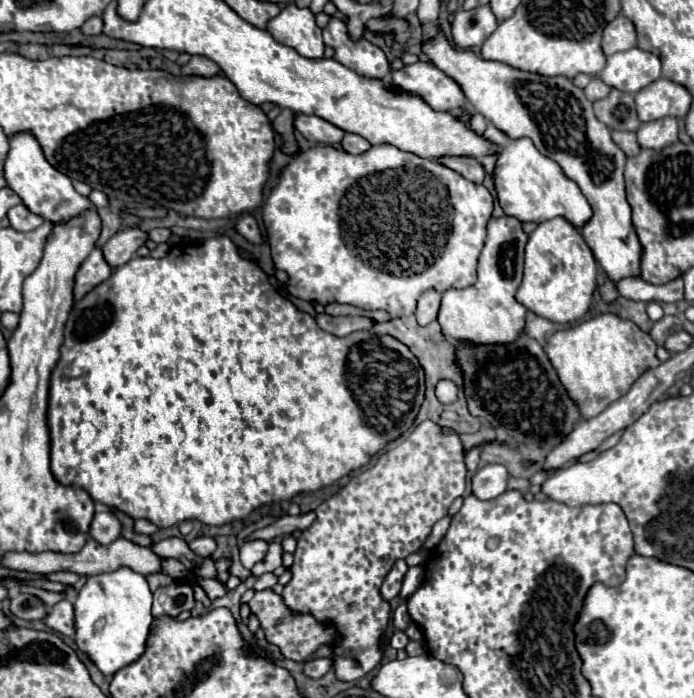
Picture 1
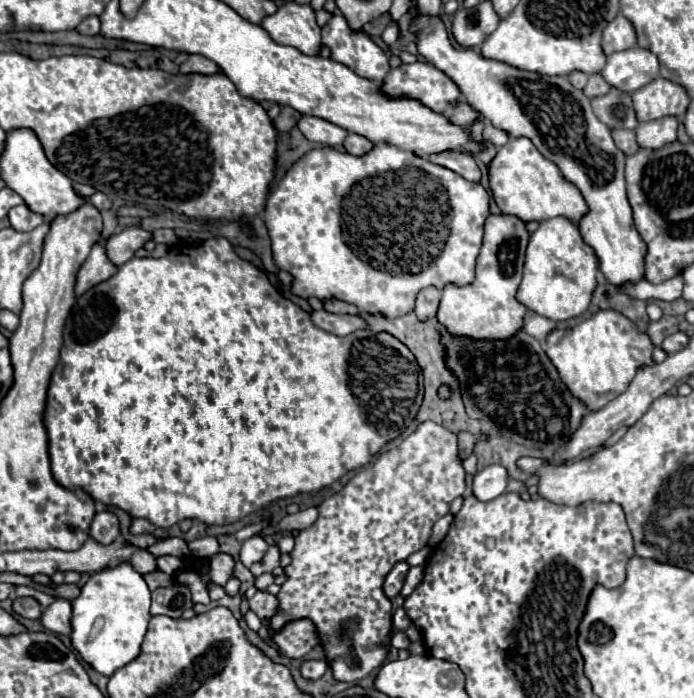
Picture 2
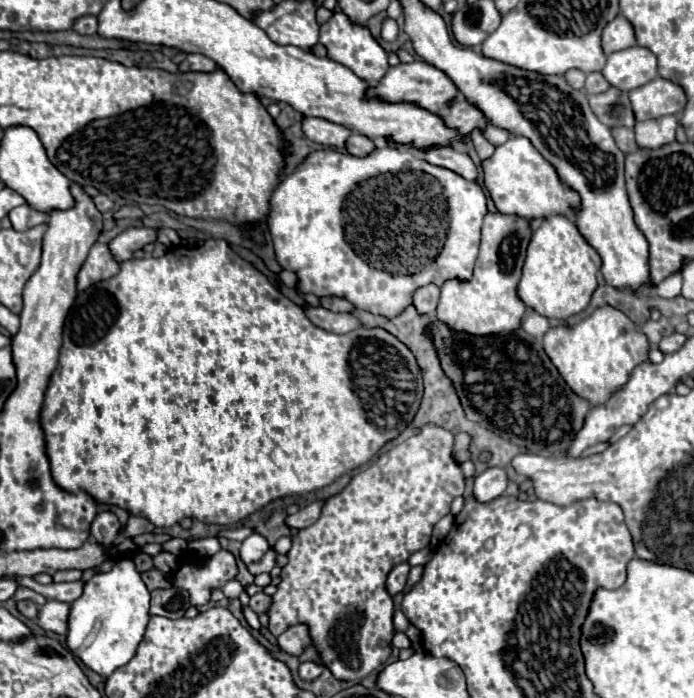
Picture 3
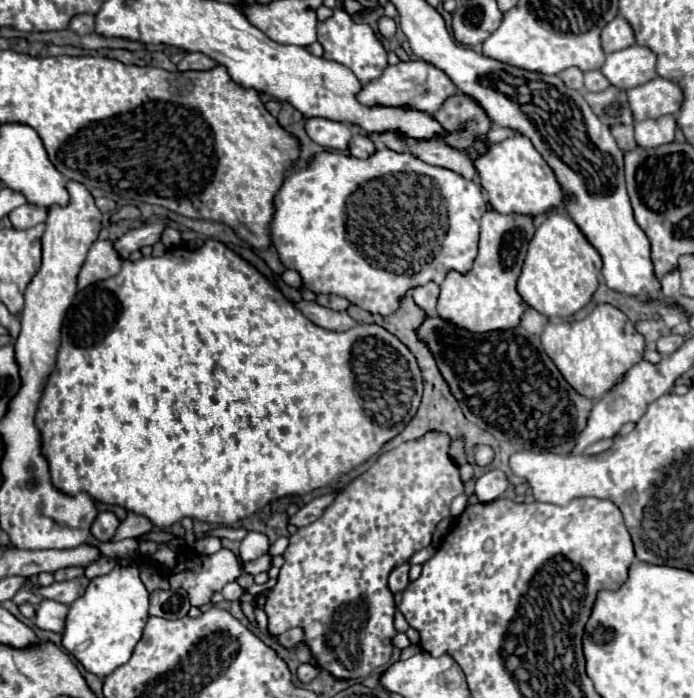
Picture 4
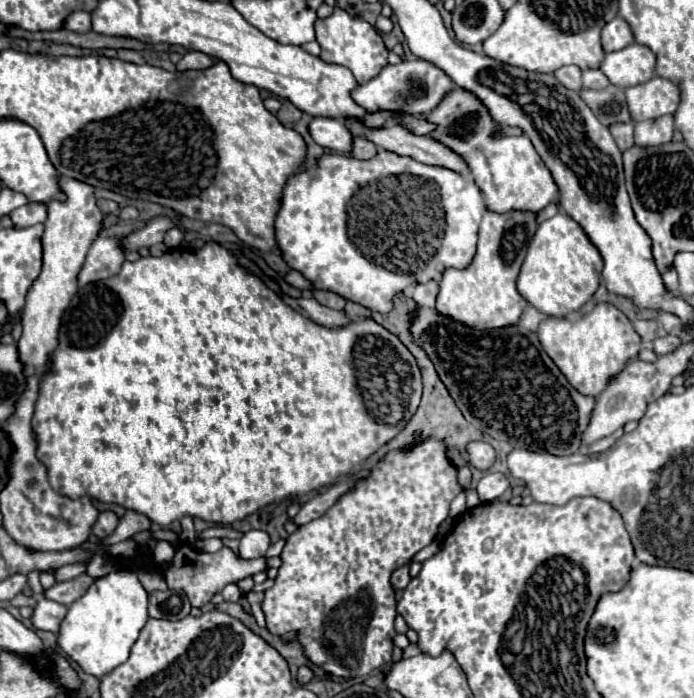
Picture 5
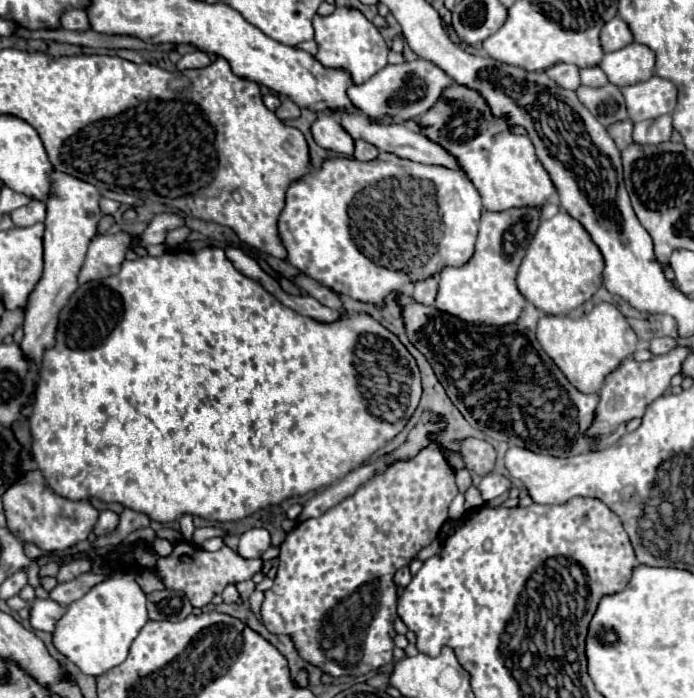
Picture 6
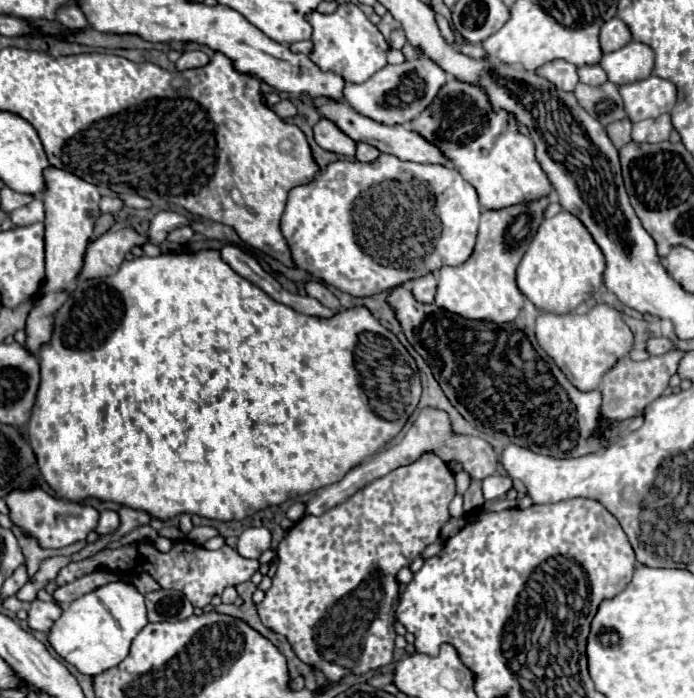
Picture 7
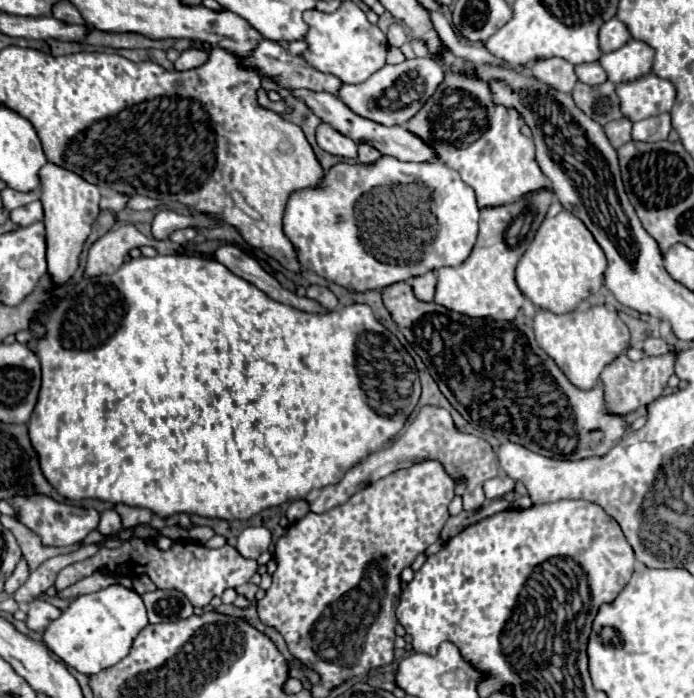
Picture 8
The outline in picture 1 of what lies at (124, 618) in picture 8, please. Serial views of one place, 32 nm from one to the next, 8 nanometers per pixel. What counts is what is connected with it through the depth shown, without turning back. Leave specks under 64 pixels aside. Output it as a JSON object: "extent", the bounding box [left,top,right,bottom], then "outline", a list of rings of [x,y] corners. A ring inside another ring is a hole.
{"extent":[74,568,152,676],"outline":[[[118,568],[90,576],[74,600],[74,642],[96,668],[110,676],[120,668],[132,664],[144,654],[144,642],[150,630],[152,592],[142,574],[132,568]]]}

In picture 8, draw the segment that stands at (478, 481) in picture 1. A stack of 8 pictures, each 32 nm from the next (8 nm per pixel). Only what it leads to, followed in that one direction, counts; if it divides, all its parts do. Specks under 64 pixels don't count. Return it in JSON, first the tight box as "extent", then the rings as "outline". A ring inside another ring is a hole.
{"extent":[484,474,516,498],"outline":[[[500,474],[484,484],[484,492],[486,492],[486,498],[500,498],[500,496],[512,492],[514,486],[516,486],[516,482],[512,478]]]}

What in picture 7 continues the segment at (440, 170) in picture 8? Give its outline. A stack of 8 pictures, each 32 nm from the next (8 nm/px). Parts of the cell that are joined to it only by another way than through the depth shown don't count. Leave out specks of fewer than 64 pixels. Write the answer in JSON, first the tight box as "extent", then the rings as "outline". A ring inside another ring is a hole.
{"extent":[282,154,480,296],"outline":[[[380,154],[372,164],[338,160],[318,172],[314,182],[292,188],[282,214],[282,234],[298,268],[352,296],[372,296],[420,276],[424,270],[432,272],[440,266],[464,264],[476,244],[478,218],[480,202],[476,190],[454,168],[402,162],[396,156]]]}

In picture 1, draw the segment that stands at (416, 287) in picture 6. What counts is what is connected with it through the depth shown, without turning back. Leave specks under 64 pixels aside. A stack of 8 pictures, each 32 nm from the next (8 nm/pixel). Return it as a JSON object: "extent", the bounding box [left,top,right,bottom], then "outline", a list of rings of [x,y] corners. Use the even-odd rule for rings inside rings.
{"extent":[416,290,440,326],"outline":[[[428,290],[420,294],[418,300],[418,308],[416,308],[416,318],[422,326],[430,324],[432,320],[436,320],[438,316],[438,308],[440,308],[440,292],[436,290]]]}

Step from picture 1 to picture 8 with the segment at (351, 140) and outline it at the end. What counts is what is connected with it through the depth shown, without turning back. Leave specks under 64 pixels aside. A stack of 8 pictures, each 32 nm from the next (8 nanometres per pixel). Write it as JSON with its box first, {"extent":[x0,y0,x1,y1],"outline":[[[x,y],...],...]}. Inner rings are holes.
{"extent":[358,144,382,164],"outline":[[[360,144],[360,146],[358,146],[358,160],[360,160],[362,164],[372,164],[372,162],[376,162],[380,156],[382,156],[382,154],[378,154],[378,150],[372,148],[372,146],[368,146],[368,144]]]}

